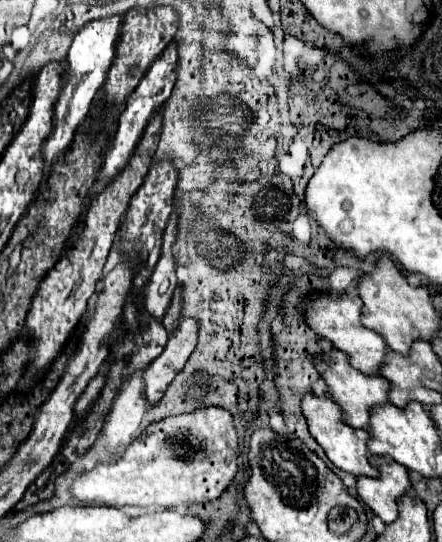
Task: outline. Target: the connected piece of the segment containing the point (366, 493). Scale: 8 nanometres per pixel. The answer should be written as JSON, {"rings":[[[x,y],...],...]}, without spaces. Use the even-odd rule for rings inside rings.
{"rings":[[[370,456],[372,466],[380,470],[378,478],[364,478],[356,480],[358,496],[372,508],[376,516],[382,518],[384,524],[390,524],[398,516],[396,498],[406,492],[410,486],[408,470],[400,468],[396,460],[388,460],[388,456]]]}

